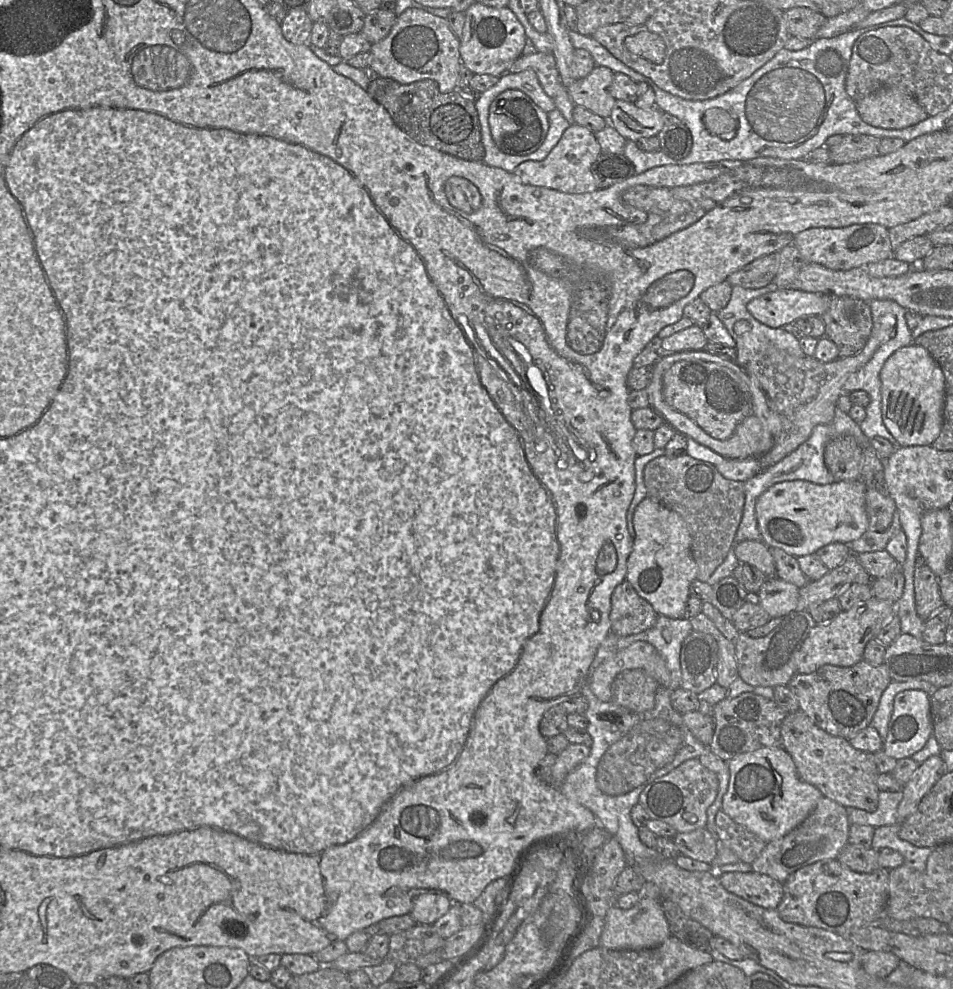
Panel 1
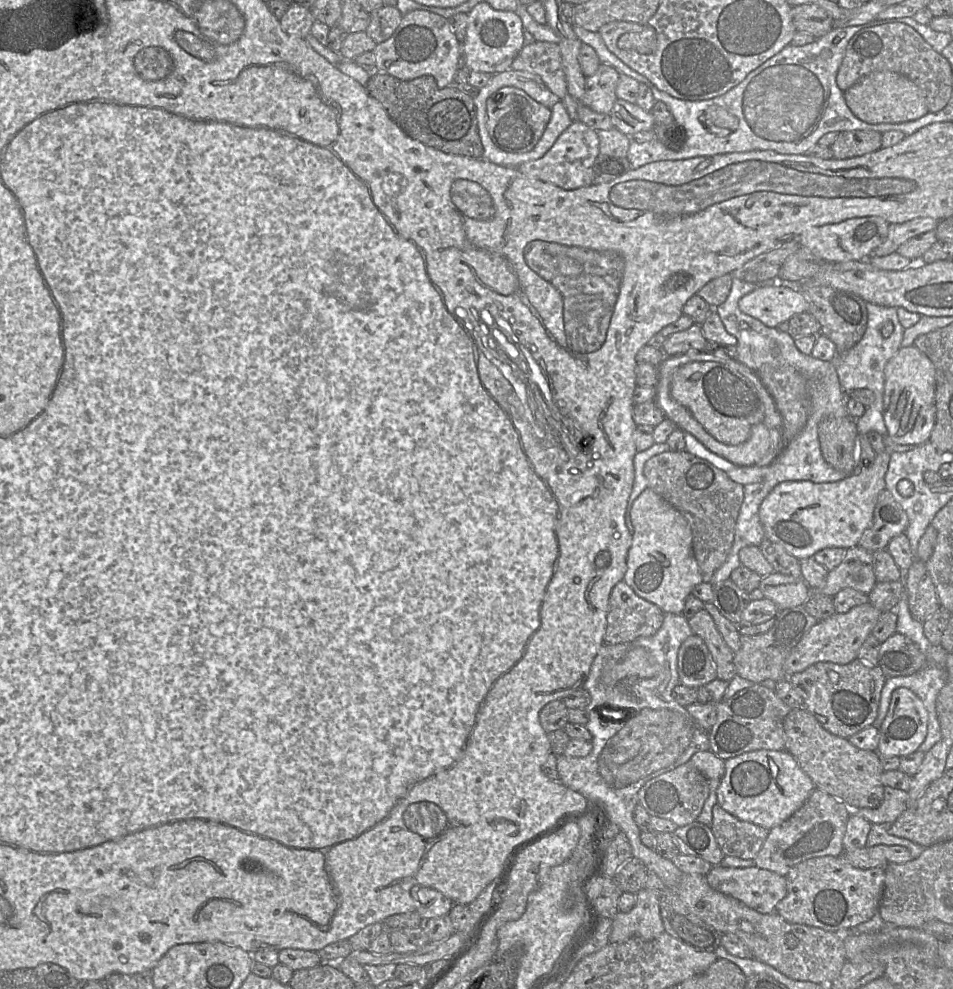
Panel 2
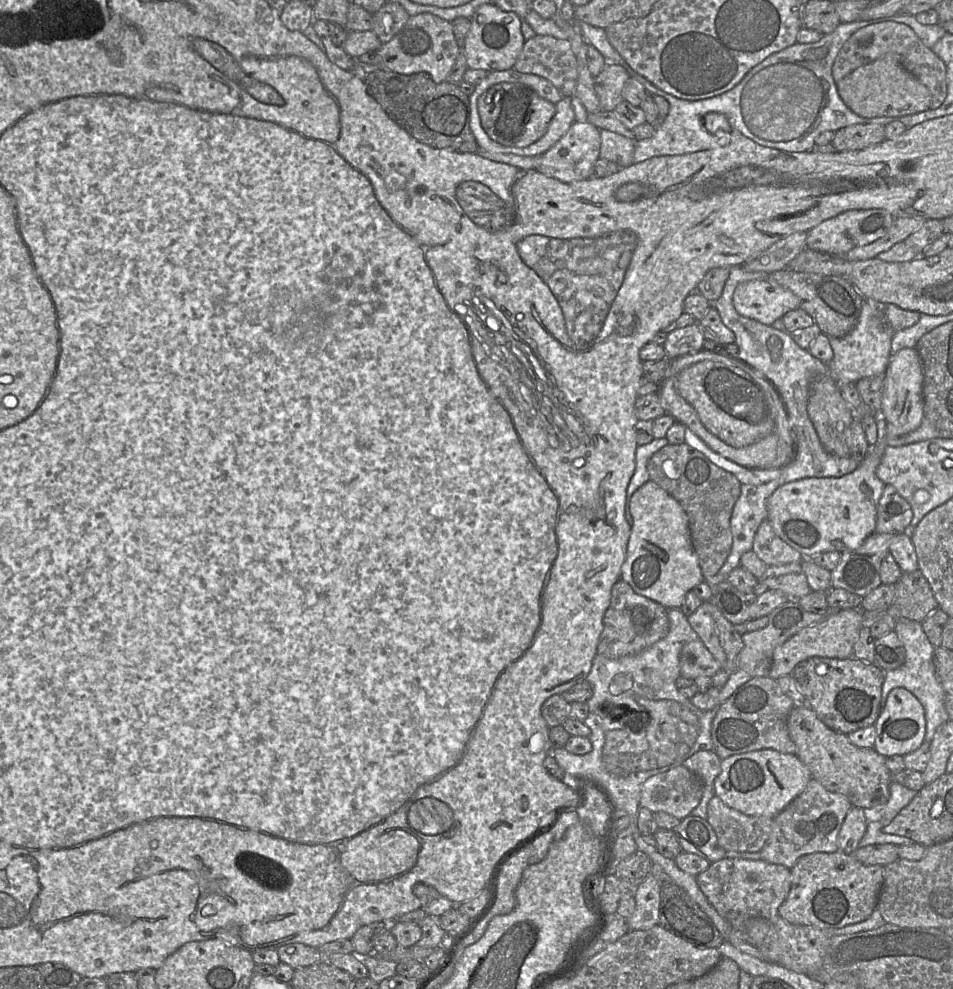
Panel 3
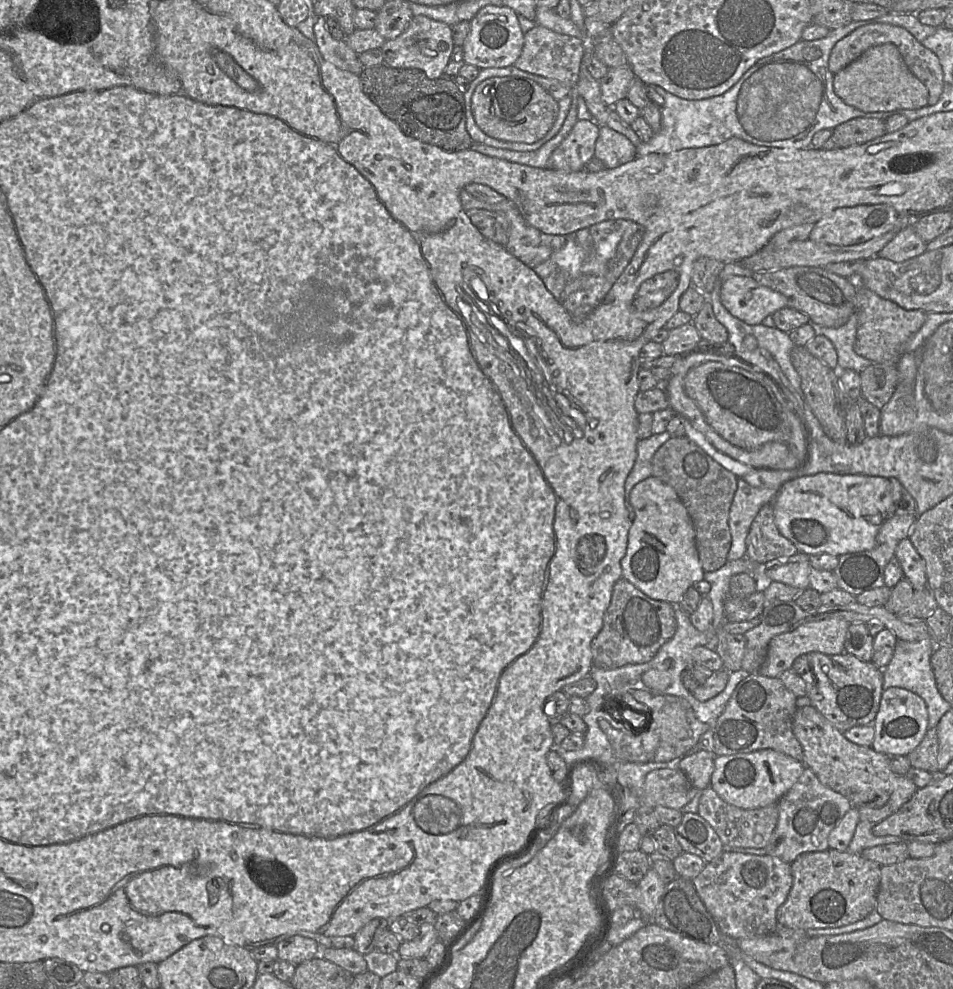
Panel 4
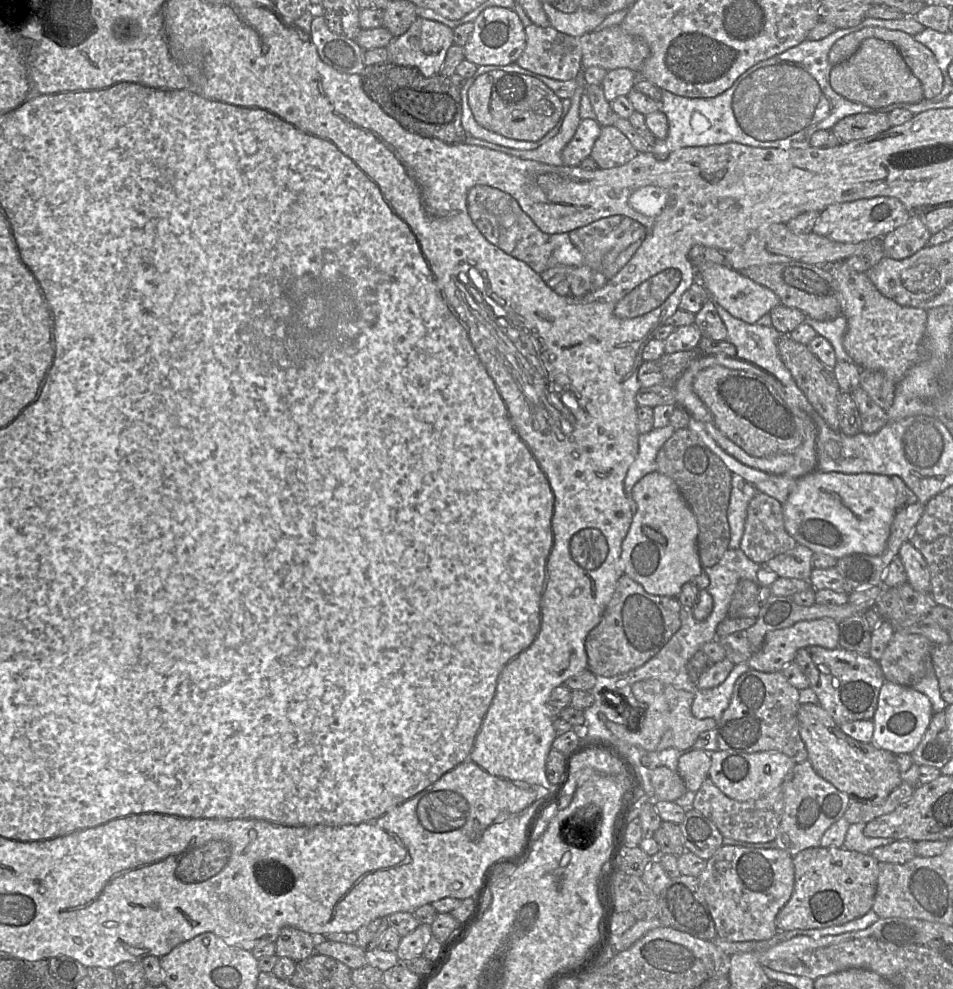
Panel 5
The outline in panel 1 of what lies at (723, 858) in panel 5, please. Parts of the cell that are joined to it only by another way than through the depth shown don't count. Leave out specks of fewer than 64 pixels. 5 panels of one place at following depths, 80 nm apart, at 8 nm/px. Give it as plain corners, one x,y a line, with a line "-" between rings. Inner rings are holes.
755,871
717,872
720,884
730,893
763,908
776,909
783,897
783,883

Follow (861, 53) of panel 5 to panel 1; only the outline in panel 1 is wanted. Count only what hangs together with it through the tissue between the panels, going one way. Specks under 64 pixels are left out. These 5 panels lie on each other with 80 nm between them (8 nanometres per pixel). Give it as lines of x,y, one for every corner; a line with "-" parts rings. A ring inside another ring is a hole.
882,88
855,103
865,123
884,129
907,128
929,117
911,94
897,88

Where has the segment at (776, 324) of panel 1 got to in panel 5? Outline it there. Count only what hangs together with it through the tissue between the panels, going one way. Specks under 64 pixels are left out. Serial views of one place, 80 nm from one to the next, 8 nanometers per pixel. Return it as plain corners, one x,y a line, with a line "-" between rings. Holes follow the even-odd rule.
706,263
700,267
698,280
705,288
708,296
733,317
740,319
748,324
755,324
765,314
779,304
779,297
767,287
764,287
750,278
744,276
726,263

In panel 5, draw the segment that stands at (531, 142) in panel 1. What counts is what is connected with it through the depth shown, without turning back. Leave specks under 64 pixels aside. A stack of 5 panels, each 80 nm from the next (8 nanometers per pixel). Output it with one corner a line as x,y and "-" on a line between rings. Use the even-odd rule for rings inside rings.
493,70
478,76
468,90
468,104
479,125
515,140
538,141
557,123
561,99
537,78

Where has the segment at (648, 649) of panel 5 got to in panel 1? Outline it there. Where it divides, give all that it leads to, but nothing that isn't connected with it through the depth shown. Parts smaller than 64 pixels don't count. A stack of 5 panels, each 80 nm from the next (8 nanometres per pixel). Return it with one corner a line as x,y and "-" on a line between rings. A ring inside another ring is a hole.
626,580
617,585
611,596
610,634
628,636
652,628
658,618
652,605
640,597
634,587

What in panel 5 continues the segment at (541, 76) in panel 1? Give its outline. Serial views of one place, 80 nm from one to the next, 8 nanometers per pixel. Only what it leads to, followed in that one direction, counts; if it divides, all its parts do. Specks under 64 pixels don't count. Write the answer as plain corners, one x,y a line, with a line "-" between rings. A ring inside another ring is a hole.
533,23
525,27
525,36
526,47
515,63
521,68
551,79
559,81
576,79
582,69
579,38
560,33
550,25
540,27

